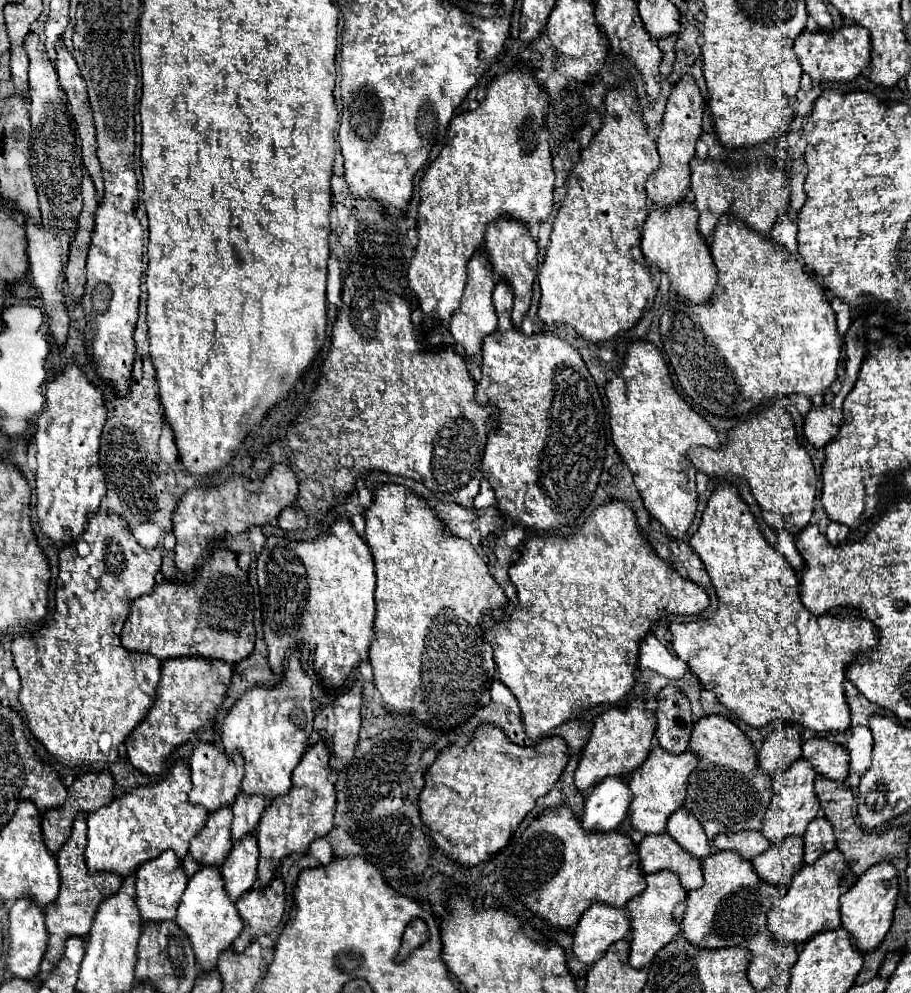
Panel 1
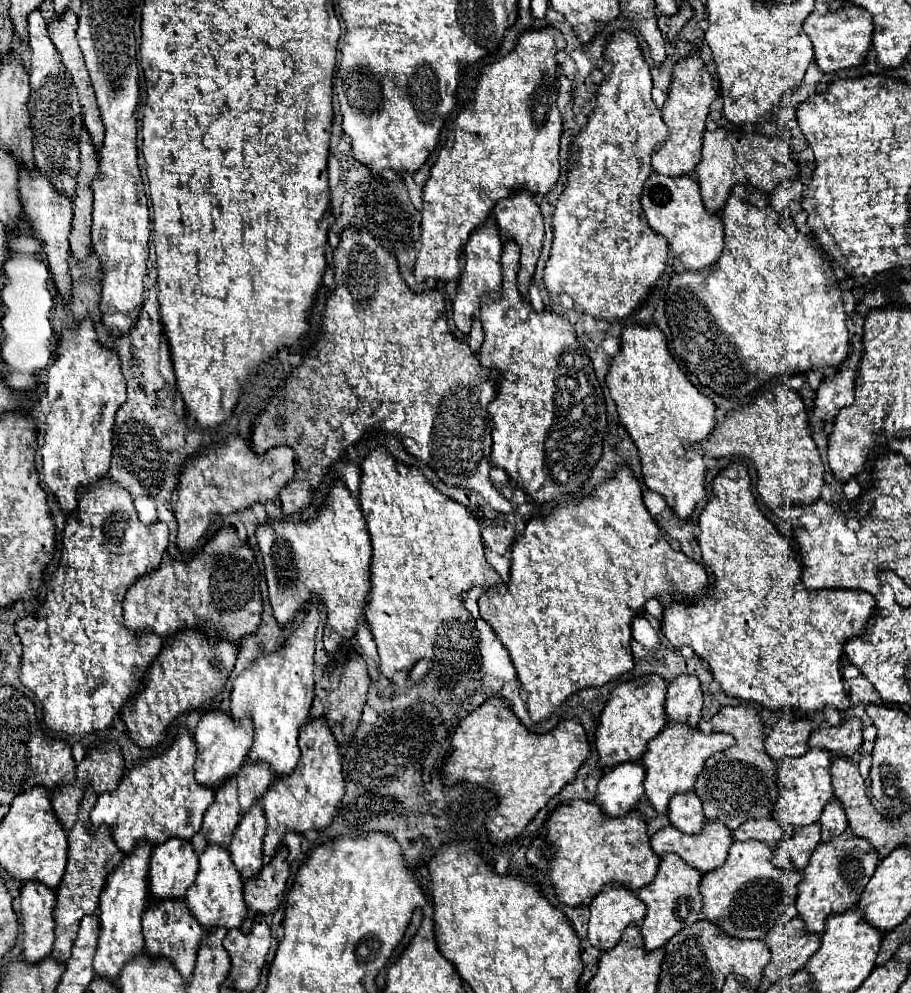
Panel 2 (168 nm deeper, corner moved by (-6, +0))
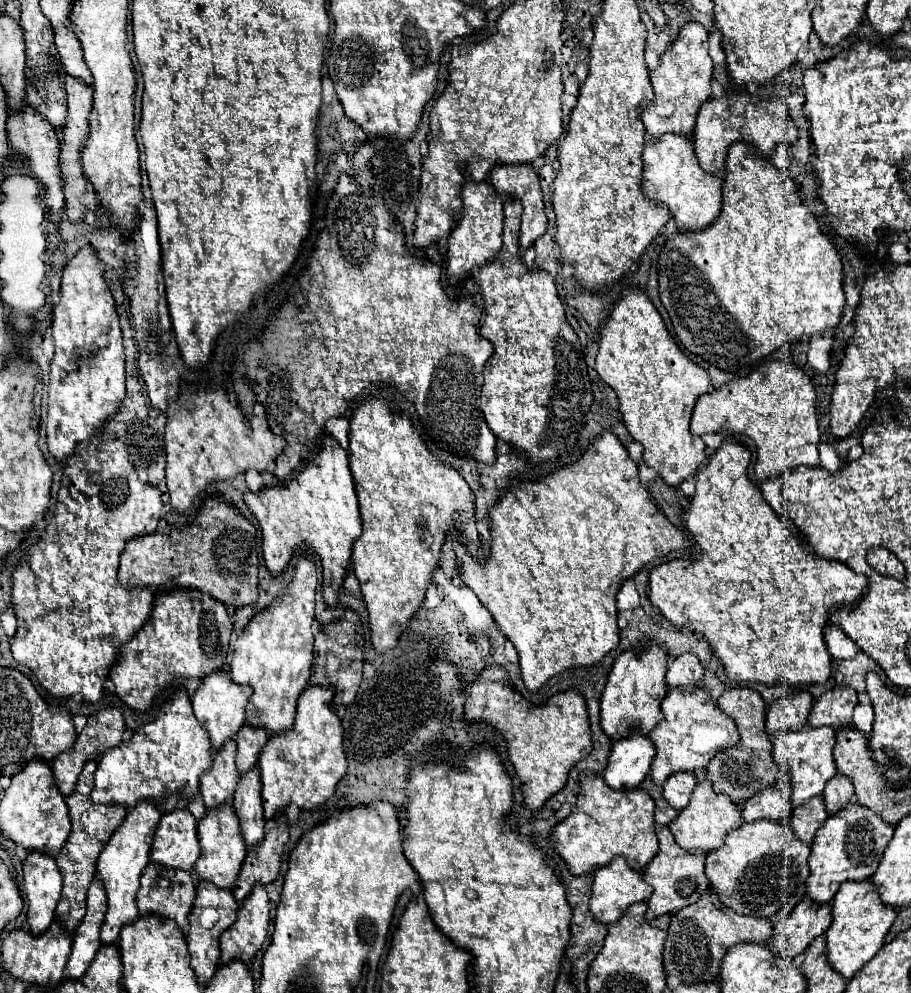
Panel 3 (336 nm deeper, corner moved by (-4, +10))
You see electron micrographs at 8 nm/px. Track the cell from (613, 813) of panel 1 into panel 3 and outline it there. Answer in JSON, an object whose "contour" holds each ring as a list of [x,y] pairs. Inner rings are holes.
{"contour":[[[632,732],[632,736],[614,742],[602,778],[614,790],[634,790],[648,776],[652,758],[652,742],[640,732]]]}

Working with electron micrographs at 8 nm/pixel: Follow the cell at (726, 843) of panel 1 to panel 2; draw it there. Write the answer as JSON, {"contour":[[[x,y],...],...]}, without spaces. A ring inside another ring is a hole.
{"contour":[[[752,818],[732,832],[734,840],[766,840],[776,846],[782,840],[782,826],[778,818]]]}

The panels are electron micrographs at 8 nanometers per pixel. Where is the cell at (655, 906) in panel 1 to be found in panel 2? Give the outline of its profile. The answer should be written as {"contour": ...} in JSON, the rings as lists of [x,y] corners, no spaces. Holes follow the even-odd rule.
{"contour":[[[678,854],[662,856],[656,878],[638,892],[638,896],[648,908],[644,922],[640,926],[644,936],[644,946],[648,952],[664,946],[676,932],[680,932],[686,926],[692,926],[700,918],[700,910],[702,910],[702,894],[698,890],[700,880],[702,880],[702,874],[690,864],[686,864]]]}

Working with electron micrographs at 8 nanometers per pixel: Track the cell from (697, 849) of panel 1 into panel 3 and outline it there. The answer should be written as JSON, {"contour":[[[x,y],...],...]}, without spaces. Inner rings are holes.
{"contour":[[[678,772],[664,784],[664,798],[672,808],[682,810],[684,806],[688,806],[694,788],[696,788],[696,776],[688,772]]]}

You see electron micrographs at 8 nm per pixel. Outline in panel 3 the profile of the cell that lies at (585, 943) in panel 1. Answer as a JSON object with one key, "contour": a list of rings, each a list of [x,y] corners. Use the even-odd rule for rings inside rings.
{"contour":[[[616,858],[608,866],[596,870],[596,874],[594,874],[594,886],[592,886],[592,896],[590,896],[590,912],[592,912],[596,922],[610,926],[610,924],[616,924],[620,920],[620,916],[624,914],[624,910],[630,904],[646,902],[650,898],[650,894],[652,894],[652,888],[648,888],[642,874],[632,870],[624,858]]]}

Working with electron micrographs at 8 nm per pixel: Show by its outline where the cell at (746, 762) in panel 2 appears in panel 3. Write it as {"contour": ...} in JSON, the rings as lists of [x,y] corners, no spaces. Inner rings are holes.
{"contour":[[[732,688],[732,690],[724,690],[724,694],[718,698],[718,708],[736,722],[740,732],[740,742],[732,748],[718,752],[710,760],[706,768],[706,780],[712,784],[714,792],[726,794],[730,800],[734,800],[734,804],[742,806],[754,794],[762,792],[764,788],[770,788],[776,782],[776,774],[778,774],[778,764],[772,758],[772,742],[764,728],[766,704],[762,696],[750,688]]]}

